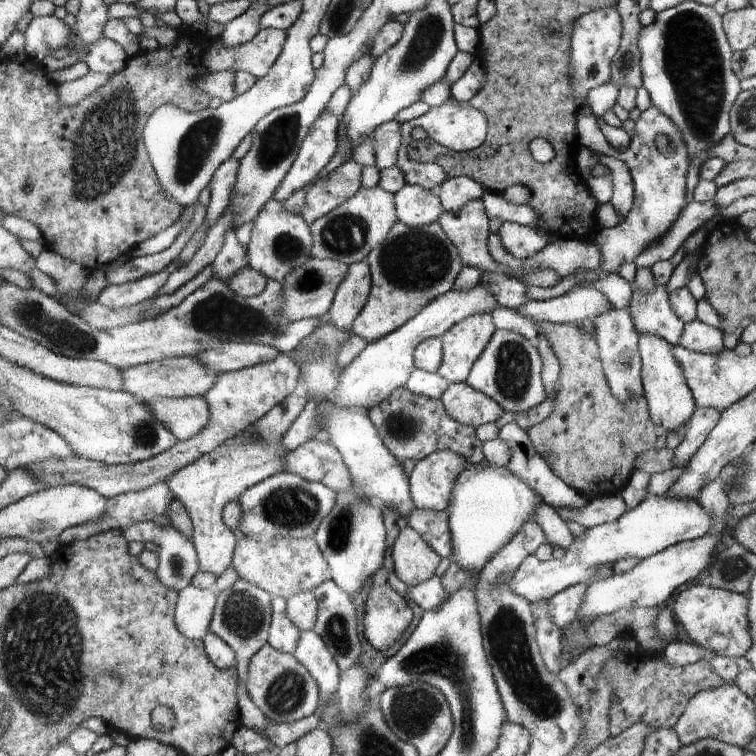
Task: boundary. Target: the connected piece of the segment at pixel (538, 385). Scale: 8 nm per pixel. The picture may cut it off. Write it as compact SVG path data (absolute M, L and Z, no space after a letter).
M499 329L491 340L490 347L483 352L466 384L491 396L506 412L519 416L535 414L537 407L547 399L543 386L543 358L533 339L514 331Z

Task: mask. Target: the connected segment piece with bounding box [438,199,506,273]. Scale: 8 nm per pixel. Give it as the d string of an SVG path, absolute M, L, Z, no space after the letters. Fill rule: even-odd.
M482 200L470 201L457 213L446 211L439 225L457 246L465 265L477 267L482 272L505 273L506 268L491 255L489 216Z

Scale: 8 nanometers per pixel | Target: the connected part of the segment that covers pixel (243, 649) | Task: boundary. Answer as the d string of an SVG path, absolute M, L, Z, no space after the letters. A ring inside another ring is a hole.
M243 578L230 589L218 591L218 606L211 632L219 636L235 652L238 675L247 679L252 659L268 644L273 626L273 596Z

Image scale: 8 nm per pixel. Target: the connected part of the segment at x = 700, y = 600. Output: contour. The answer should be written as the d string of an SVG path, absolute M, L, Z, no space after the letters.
M707 583L693 584L679 593L671 608L677 624L699 647L729 659L743 657L750 648L749 622L746 618L749 606L745 595L710 587Z

